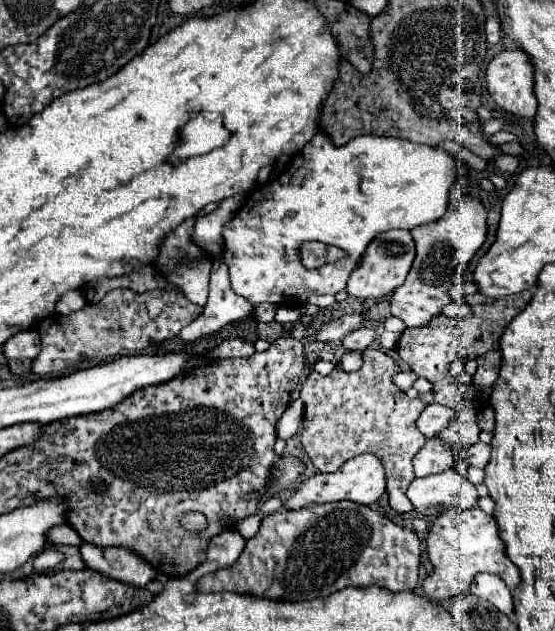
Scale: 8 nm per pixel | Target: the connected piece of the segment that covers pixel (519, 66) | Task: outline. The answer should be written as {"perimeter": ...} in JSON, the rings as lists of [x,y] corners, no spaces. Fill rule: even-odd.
{"perimeter":[[[505,50],[497,54],[485,70],[485,82],[487,82],[487,92],[495,100],[499,108],[505,112],[519,116],[519,118],[533,118],[537,112],[537,98],[533,92],[533,66],[529,62],[529,56],[521,50]]]}

